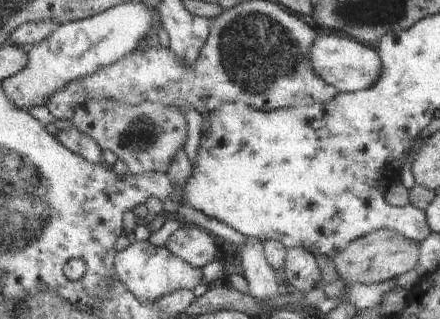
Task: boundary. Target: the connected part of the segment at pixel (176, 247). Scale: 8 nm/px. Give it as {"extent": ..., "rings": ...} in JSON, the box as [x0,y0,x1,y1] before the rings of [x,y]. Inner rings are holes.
{"extent":[166,223,219,269],"rings":[[[186,223],[174,232],[166,241],[166,247],[195,269],[202,269],[219,258],[219,248],[213,238],[193,223]]]}

